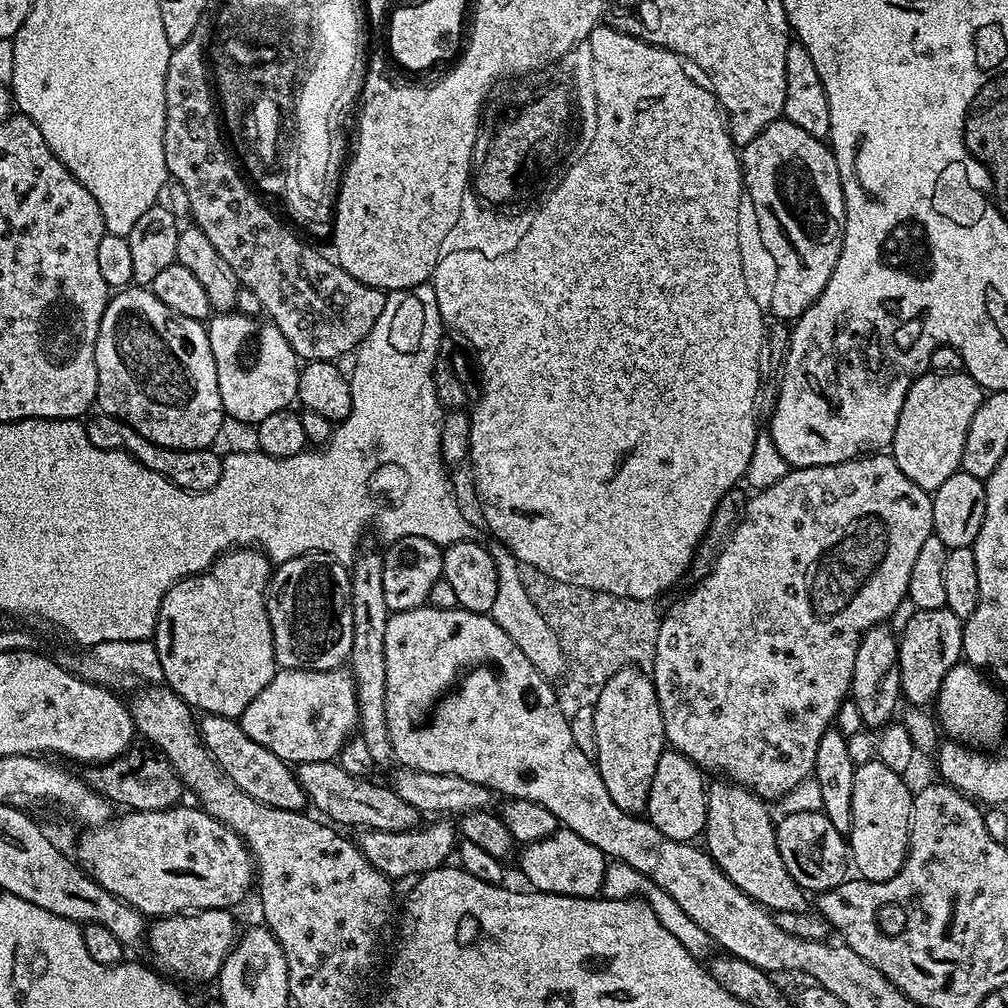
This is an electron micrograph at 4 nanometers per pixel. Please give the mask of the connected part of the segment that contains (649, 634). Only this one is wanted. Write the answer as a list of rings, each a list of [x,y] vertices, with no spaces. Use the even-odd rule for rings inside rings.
[[[520,563],[518,574],[534,606],[553,628],[567,659],[572,663],[572,680],[565,679],[556,693],[556,701],[564,716],[575,718],[583,708],[595,708],[602,694],[602,686],[606,686],[608,679],[620,668],[640,662],[636,660],[651,661],[656,652],[661,621],[658,612],[656,616],[657,605],[653,601],[595,592],[590,590],[590,586],[576,586],[574,582],[566,582],[564,577],[558,578],[552,572],[543,573],[529,564]]]

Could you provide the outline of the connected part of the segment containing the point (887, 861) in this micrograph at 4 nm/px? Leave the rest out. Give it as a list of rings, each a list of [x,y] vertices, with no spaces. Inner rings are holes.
[[[875,758],[857,767],[854,774],[852,829],[847,842],[850,860],[861,877],[874,882],[894,878],[908,857],[908,827],[912,809],[913,789],[904,785],[905,777]]]

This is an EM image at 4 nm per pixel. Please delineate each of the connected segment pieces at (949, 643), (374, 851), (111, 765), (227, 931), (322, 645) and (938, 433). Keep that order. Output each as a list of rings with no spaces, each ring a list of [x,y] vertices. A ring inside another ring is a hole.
[[[949,608],[917,610],[906,630],[898,635],[900,645],[900,695],[909,705],[933,703],[946,674],[961,663],[964,650],[964,625]]]
[[[436,818],[433,824],[421,823],[410,830],[401,832],[391,832],[382,830],[374,832],[364,830],[359,833],[358,847],[368,861],[370,866],[374,866],[382,874],[386,874],[393,882],[404,880],[407,876],[419,878],[425,872],[435,868],[445,867],[449,863],[448,855],[455,853],[458,848],[458,834],[454,829],[454,824],[448,818]]]
[[[136,742],[126,749],[120,756],[107,760],[104,764],[94,764],[85,767],[82,779],[113,805],[125,804],[125,809],[134,812],[149,812],[174,808],[181,803],[180,792],[182,785],[172,763],[147,742]]]
[[[201,908],[191,914],[153,919],[146,928],[146,947],[152,951],[151,963],[177,981],[193,980],[196,984],[215,981],[222,970],[222,962],[238,939],[238,927],[232,914],[226,908]]]
[[[321,552],[290,558],[268,581],[268,617],[280,668],[325,672],[347,661],[354,638],[352,578],[349,569]]]
[[[929,370],[918,377],[910,390],[906,390],[890,445],[890,455],[898,462],[898,470],[930,494],[942,486],[950,474],[959,472],[966,430],[970,430],[974,410],[978,410],[985,395],[985,389],[967,371],[938,374]]]

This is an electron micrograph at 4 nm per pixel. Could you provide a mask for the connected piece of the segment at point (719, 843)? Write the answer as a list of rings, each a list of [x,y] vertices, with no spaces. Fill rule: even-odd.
[[[716,778],[707,785],[708,790],[708,827],[702,833],[703,843],[706,851],[711,856],[714,863],[720,867],[749,898],[761,904],[763,908],[777,912],[806,912],[810,908],[810,900],[805,889],[800,887],[798,882],[786,870],[786,862],[782,862],[782,854],[778,854],[778,842],[776,841],[776,824],[774,816],[768,813],[769,805],[755,796],[748,788],[743,788],[741,784],[736,784],[727,778]]]

